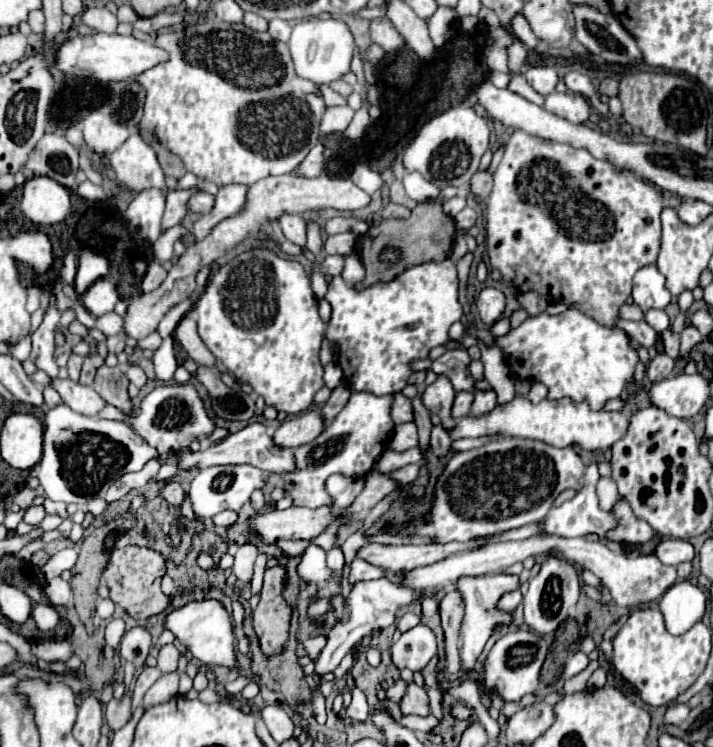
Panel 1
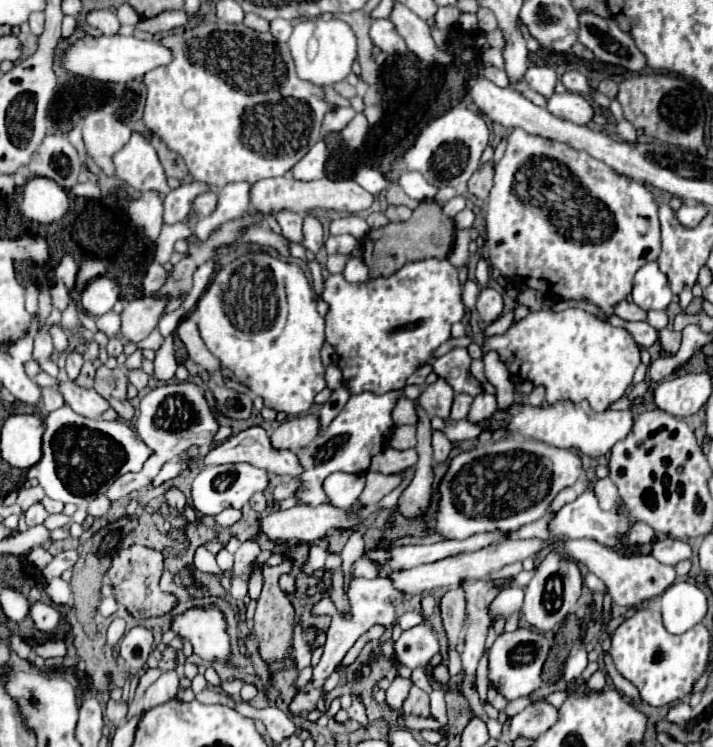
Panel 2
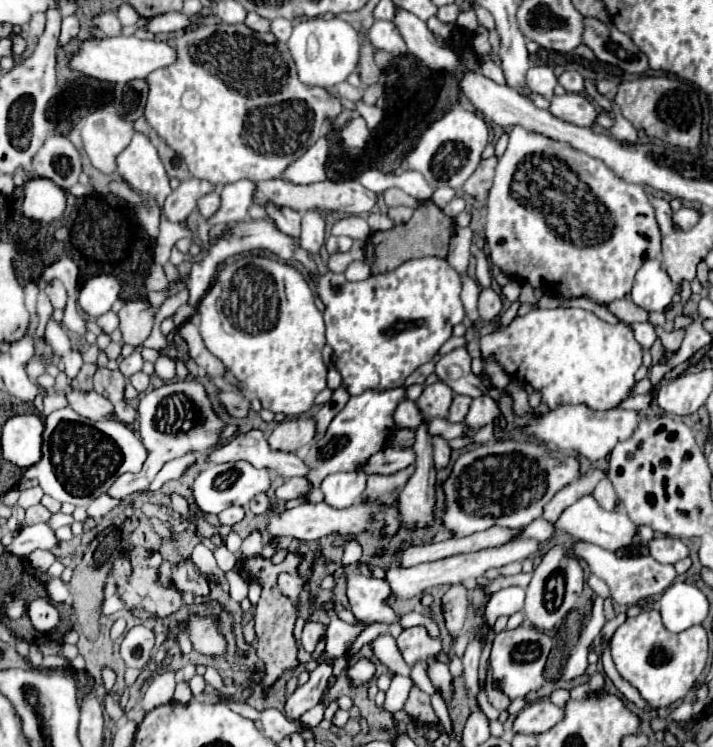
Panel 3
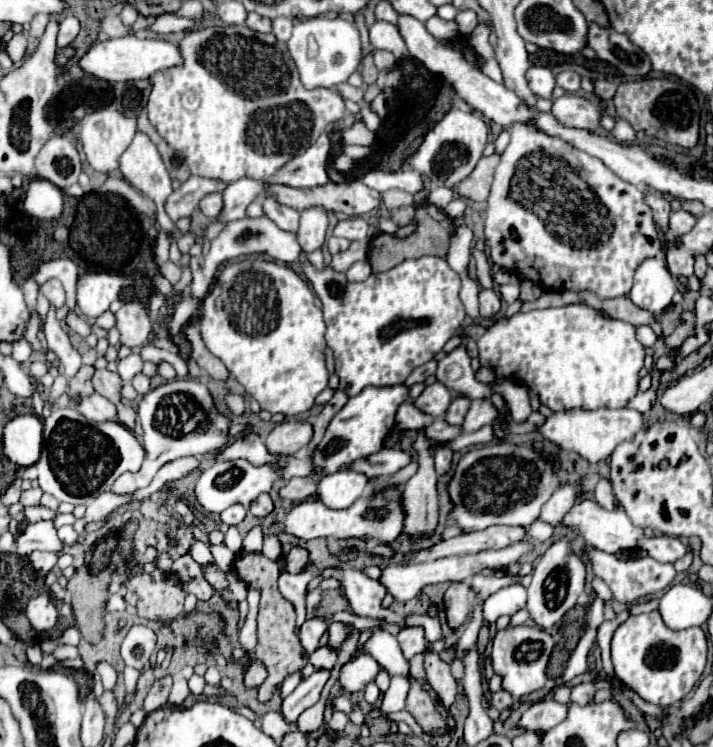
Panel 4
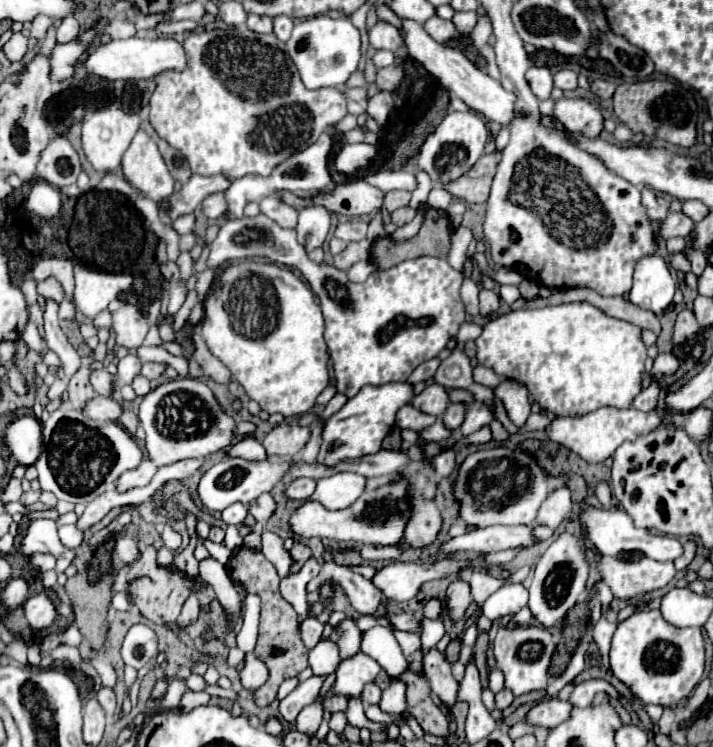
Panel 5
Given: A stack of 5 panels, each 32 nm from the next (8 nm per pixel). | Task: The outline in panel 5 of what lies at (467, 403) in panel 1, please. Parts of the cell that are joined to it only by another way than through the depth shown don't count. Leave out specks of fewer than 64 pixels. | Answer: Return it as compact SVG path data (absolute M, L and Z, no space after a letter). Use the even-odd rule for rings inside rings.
M450 404L444 412L444 424L448 428L454 428L454 430L460 428L464 414L466 414L466 408L468 408L468 404Z

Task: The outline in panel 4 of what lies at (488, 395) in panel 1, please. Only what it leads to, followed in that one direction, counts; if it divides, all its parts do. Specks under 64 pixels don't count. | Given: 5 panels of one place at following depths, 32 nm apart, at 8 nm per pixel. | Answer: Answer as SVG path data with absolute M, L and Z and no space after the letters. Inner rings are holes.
M482 398L482 400L472 400L470 410L466 414L466 420L462 424L464 432L476 432L486 424L492 424L498 418L498 410L492 404L490 398Z

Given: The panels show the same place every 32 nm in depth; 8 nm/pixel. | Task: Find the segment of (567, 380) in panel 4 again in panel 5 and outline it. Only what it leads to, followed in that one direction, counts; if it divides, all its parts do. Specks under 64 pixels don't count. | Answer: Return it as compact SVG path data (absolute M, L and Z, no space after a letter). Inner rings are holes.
M588 302L514 310L498 316L484 326L482 336L476 340L476 348L476 358L482 366L492 368L500 376L522 382L528 388L532 400L540 404L540 408L560 416L586 414L602 406L630 408L634 396L640 392L646 360L646 346L640 340L640 328L630 322L610 318Z

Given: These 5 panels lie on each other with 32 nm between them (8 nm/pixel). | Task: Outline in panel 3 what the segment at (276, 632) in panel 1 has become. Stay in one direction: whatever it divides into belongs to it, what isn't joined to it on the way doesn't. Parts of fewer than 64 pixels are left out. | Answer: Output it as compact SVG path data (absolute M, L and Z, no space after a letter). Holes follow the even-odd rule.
M290 554L282 564L272 564L270 560L264 560L260 556L252 558L246 562L244 566L244 576L258 576L262 582L262 596L258 602L258 620L256 620L256 638L258 638L258 656L260 660L266 664L268 670L268 688L286 672L286 670L294 670L298 666L298 658L296 658L296 644L294 644L294 622L296 622L296 606L292 604L290 598L286 598L276 584L276 578L280 572L294 572L298 564L298 556Z

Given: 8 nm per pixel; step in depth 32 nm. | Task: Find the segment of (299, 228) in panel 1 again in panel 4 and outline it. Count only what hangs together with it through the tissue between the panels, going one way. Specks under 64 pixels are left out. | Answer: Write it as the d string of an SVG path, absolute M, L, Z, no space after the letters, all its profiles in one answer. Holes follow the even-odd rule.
M266 198L264 200L264 212L266 212L266 216L272 220L272 222L276 222L276 226L278 228L282 228L282 230L286 230L286 232L298 232L298 212L294 210L294 208L288 208L288 206L282 206L282 204L278 204L274 198Z

